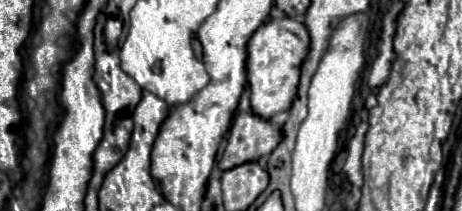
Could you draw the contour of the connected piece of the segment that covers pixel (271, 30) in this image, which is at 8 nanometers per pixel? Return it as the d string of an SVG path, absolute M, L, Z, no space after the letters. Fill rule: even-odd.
M288 17L264 23L250 37L248 57L246 57L246 75L248 75L248 89L250 89L250 109L254 115L268 121L276 113L290 109L298 89L300 65L302 65L302 59L306 57L308 45L310 45L310 37L306 35L306 27Z

